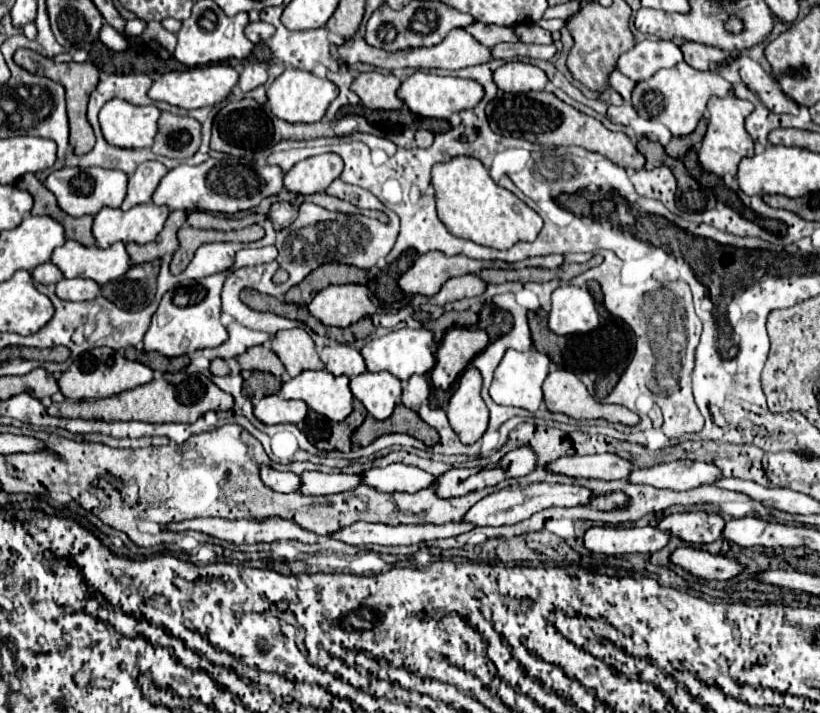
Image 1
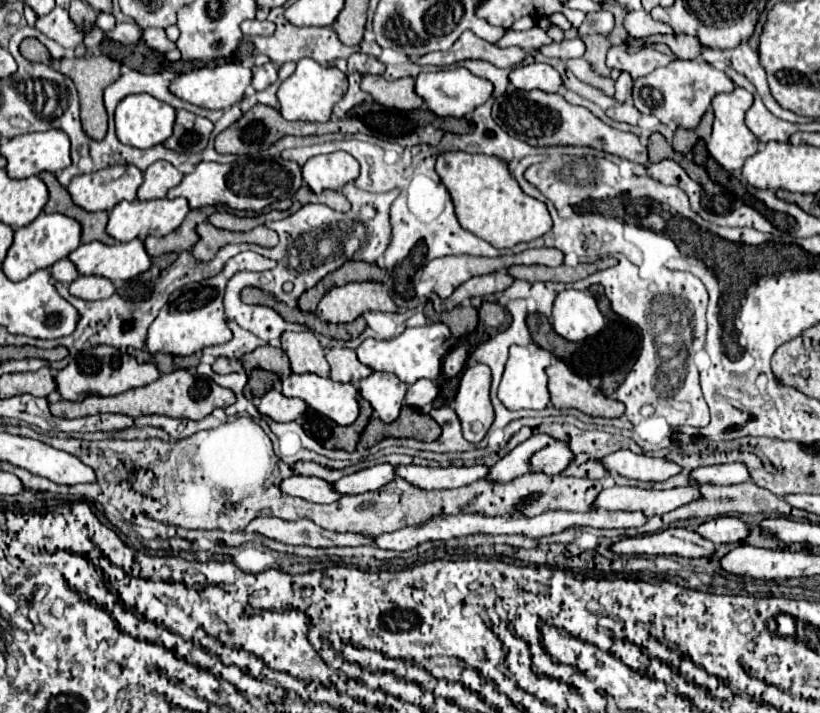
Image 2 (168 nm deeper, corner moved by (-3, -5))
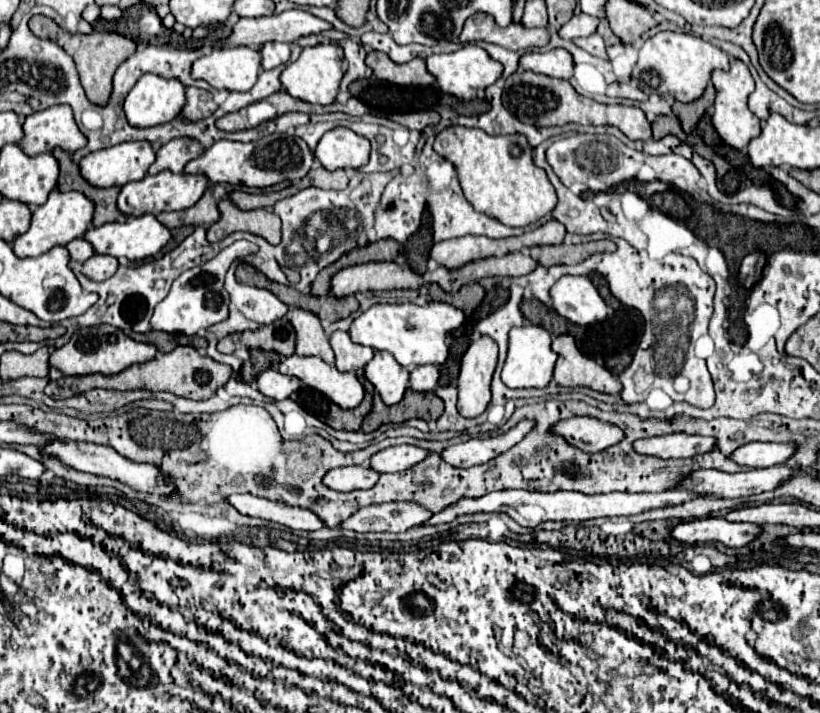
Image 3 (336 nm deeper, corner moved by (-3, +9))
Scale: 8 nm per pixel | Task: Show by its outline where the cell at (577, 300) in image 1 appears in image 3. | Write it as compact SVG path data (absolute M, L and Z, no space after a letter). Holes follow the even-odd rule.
M561 276L551 288L553 308L575 324L595 324L612 312L587 276Z

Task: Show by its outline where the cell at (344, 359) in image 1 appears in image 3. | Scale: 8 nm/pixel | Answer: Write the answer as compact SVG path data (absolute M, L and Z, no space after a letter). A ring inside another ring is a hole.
M335 332L331 334L329 340L337 358L339 372L351 372L351 370L363 368L373 358L373 348L351 342L349 332Z

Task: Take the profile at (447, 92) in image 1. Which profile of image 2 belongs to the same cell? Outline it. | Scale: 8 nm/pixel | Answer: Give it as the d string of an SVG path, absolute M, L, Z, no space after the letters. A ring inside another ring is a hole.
M465 68L455 70L439 70L439 72L427 72L419 74L415 78L415 94L423 98L429 112L437 116L451 116L451 118L471 118L473 110L487 102L487 98L493 92L493 84L485 78L473 76Z

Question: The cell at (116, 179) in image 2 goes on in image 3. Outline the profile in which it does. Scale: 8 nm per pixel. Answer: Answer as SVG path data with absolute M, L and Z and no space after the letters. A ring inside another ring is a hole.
M135 140L91 152L79 162L79 168L89 184L97 188L109 188L143 180L153 162L153 146L147 140Z

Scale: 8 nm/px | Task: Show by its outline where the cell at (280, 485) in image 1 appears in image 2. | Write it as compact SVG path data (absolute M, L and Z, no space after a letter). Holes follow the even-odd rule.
M289 476L289 478L281 480L279 488L281 488L281 492L285 492L289 496L299 496L309 502L329 504L329 502L335 502L341 498L339 494L333 494L329 490L325 480L311 478L311 476Z

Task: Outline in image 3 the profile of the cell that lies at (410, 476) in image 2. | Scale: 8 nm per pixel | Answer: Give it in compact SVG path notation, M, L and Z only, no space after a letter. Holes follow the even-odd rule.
M521 420L517 426L513 426L505 434L489 436L489 438L471 438L467 442L453 444L443 452L443 460L457 468L485 464L491 458L513 448L517 442L521 442L527 436L527 432L531 432L535 428L535 424L537 424L535 420Z

